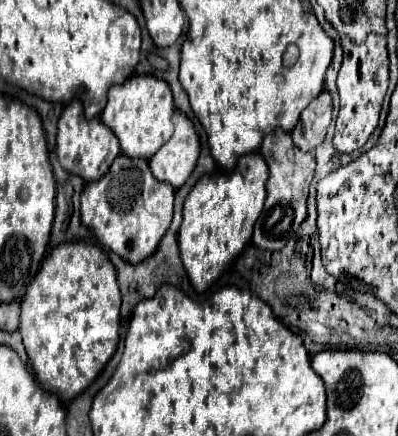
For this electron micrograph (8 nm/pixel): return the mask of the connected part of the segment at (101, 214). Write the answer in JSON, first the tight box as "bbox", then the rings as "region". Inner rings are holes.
{"bbox":[81,154,175,264],"region":[[[119,154],[101,180],[85,186],[81,194],[81,220],[93,228],[107,250],[135,264],[151,256],[167,232],[173,218],[173,194],[175,188],[171,184],[153,178],[147,160]]]}

